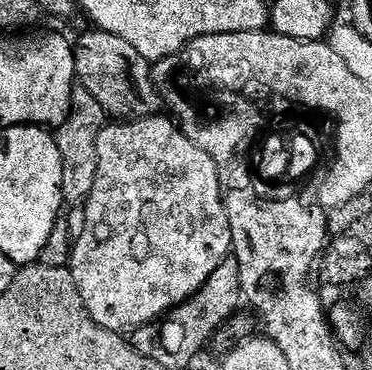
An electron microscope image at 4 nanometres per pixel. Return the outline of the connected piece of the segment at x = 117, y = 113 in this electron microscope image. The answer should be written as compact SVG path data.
M89 28L81 39L76 39L73 55L77 69L76 81L87 88L87 92L91 92L99 104L103 104L110 119L125 120L130 117L129 110L144 108L145 102L140 94L141 82L150 81L151 64L139 56L139 52L135 52L127 40L106 30Z

